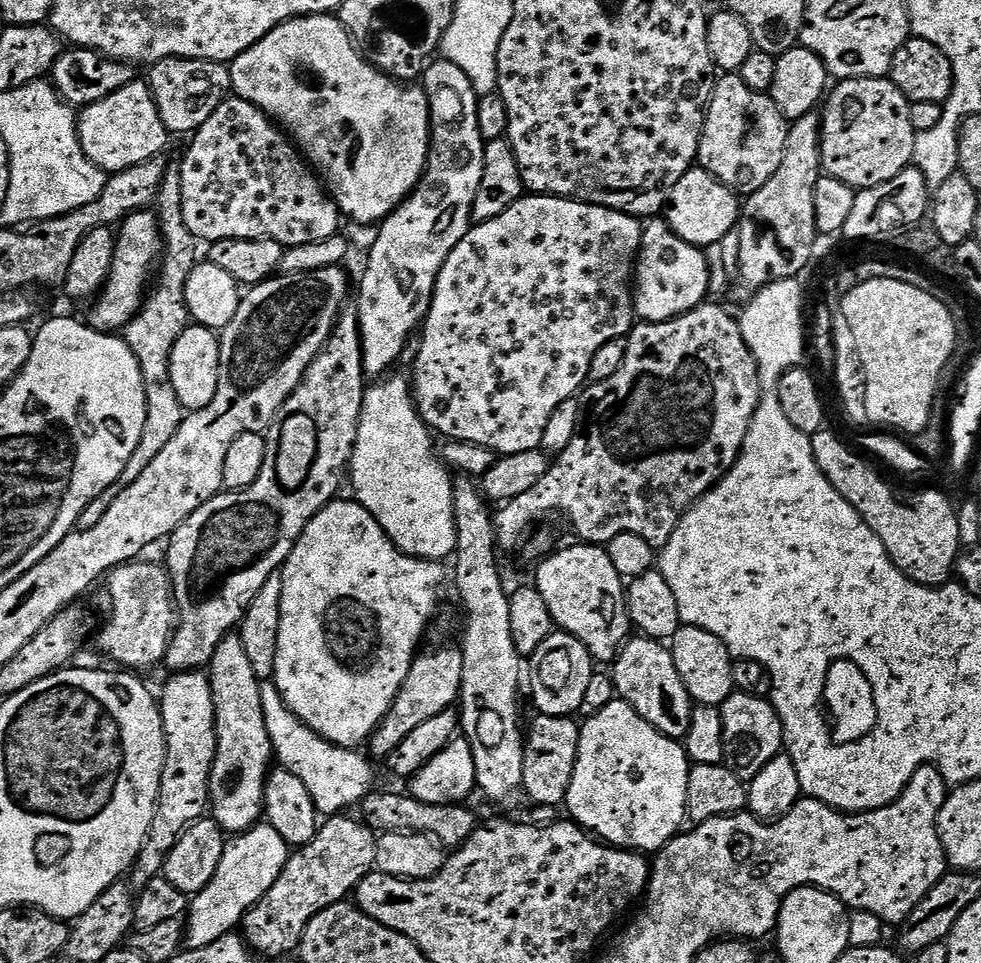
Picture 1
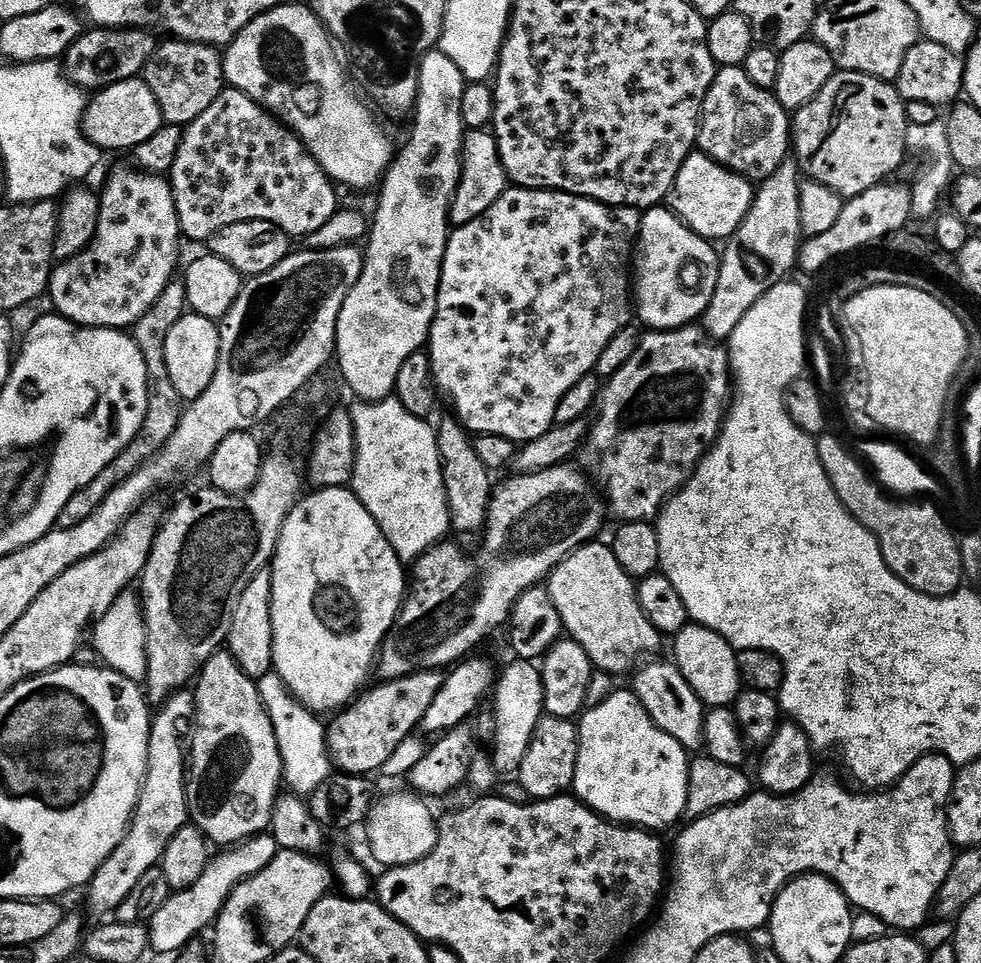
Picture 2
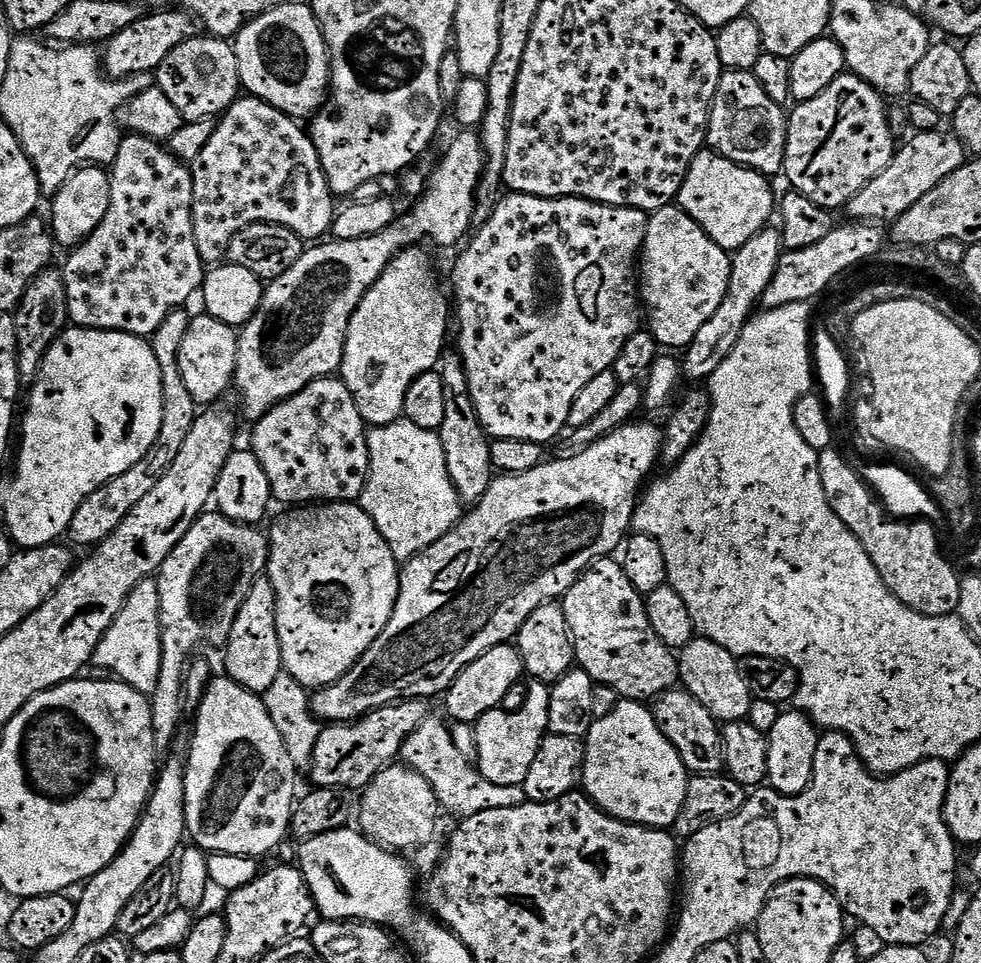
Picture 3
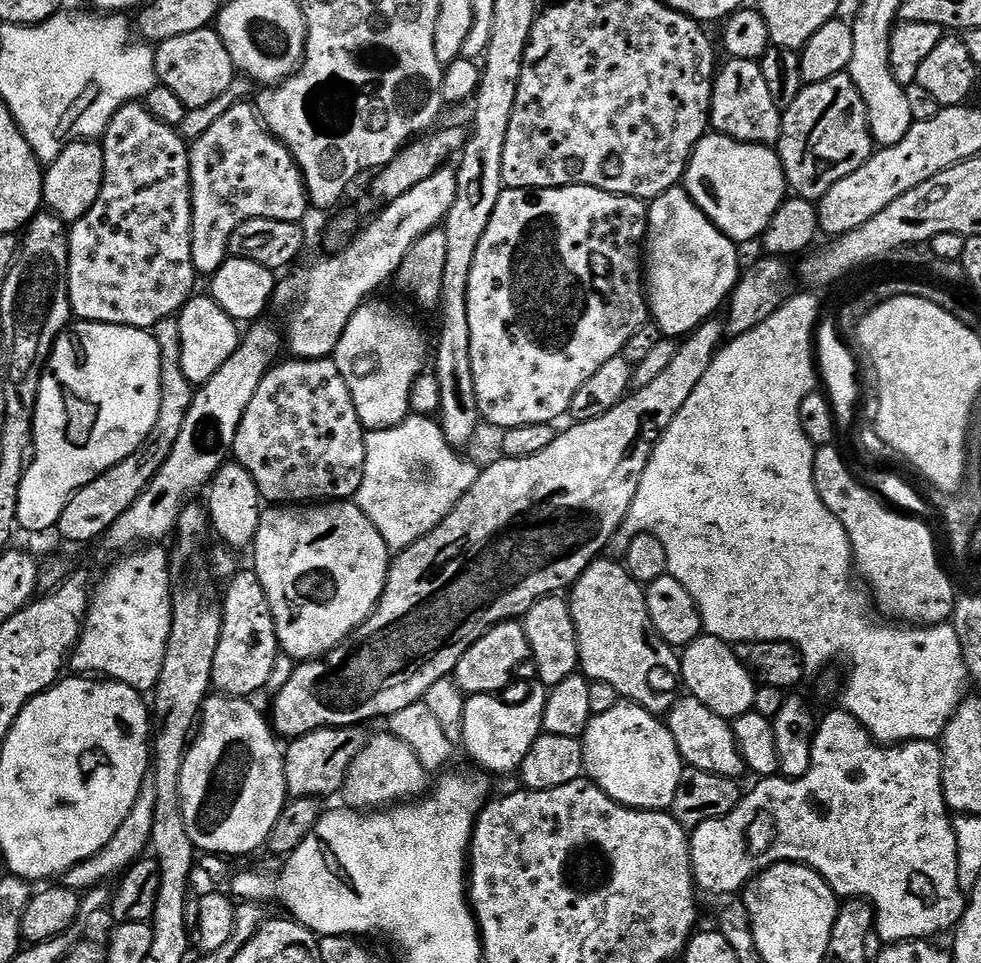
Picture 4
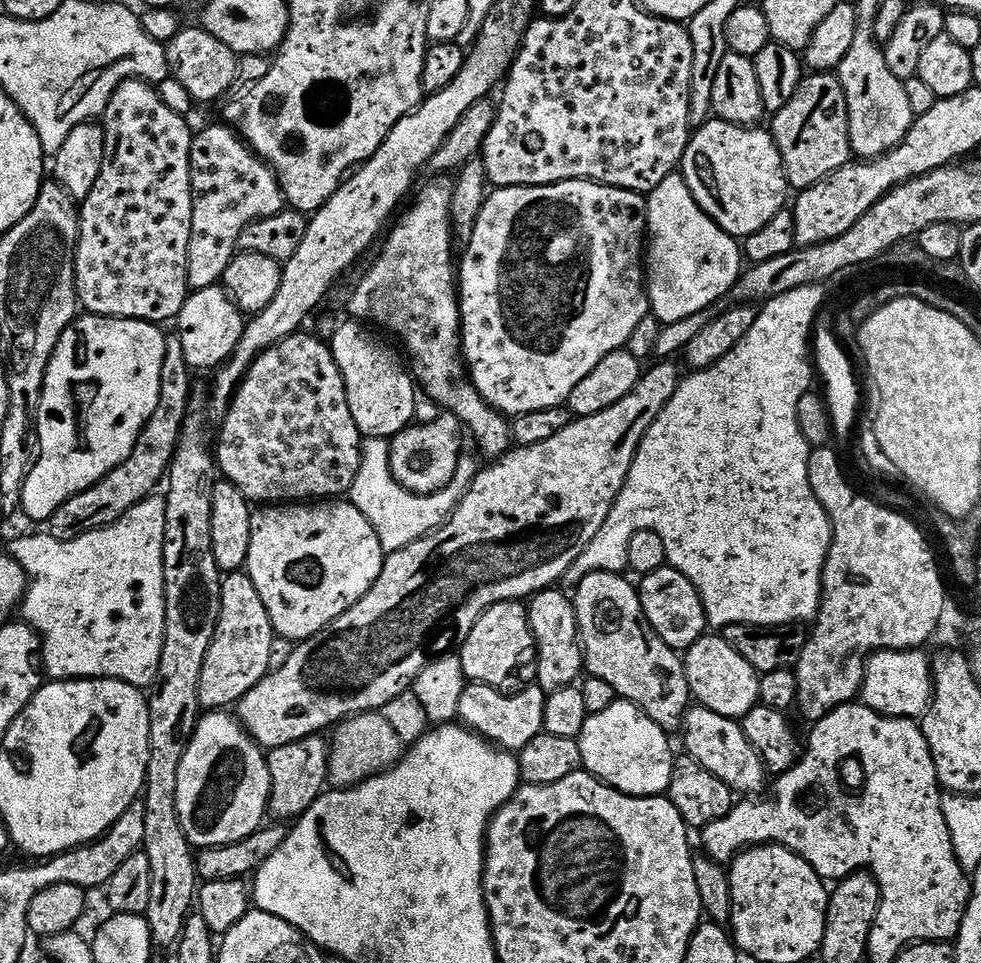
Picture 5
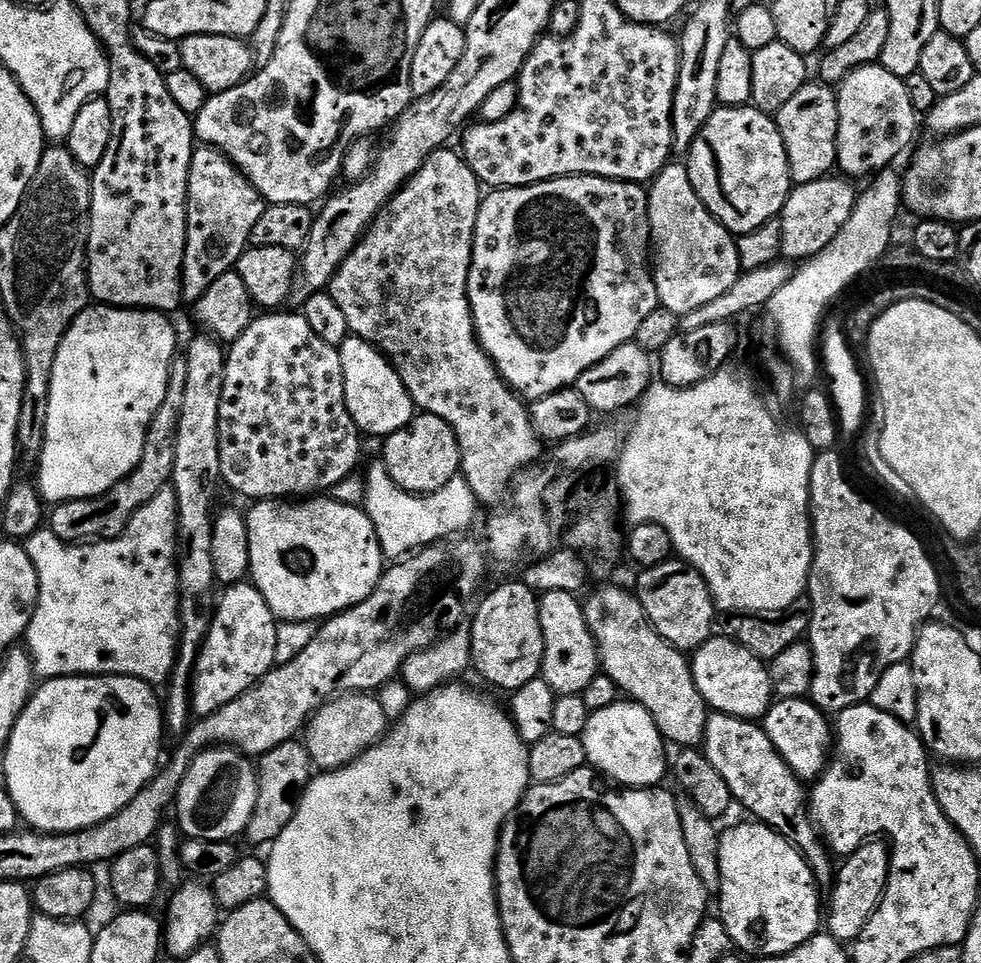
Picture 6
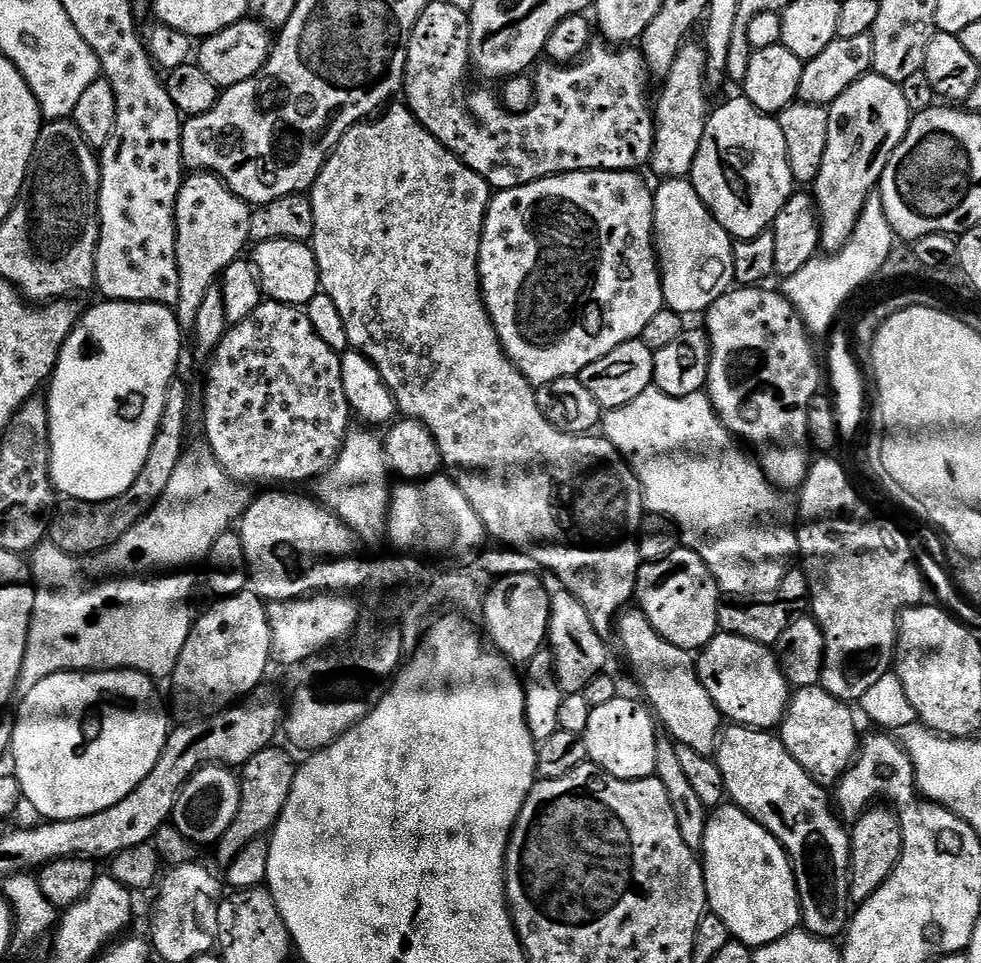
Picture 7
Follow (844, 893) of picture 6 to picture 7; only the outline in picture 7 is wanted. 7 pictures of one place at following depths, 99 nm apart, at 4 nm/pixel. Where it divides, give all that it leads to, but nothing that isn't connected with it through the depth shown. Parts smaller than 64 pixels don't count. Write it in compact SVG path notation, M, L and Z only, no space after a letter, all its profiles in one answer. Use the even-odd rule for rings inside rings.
M870 806L851 825L850 839L852 849L848 863L848 894L851 903L859 906L869 900L895 870L904 849L904 831L899 815L891 807Z

